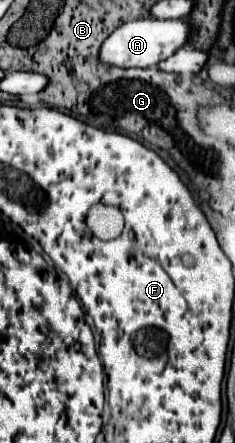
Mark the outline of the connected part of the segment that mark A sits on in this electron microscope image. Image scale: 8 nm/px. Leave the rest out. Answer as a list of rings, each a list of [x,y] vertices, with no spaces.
[[[138,19],[138,21],[128,21],[120,25],[106,41],[104,47],[100,49],[100,59],[108,65],[116,67],[154,67],[160,61],[168,59],[174,55],[178,49],[188,45],[192,33],[192,25],[186,19]]]

